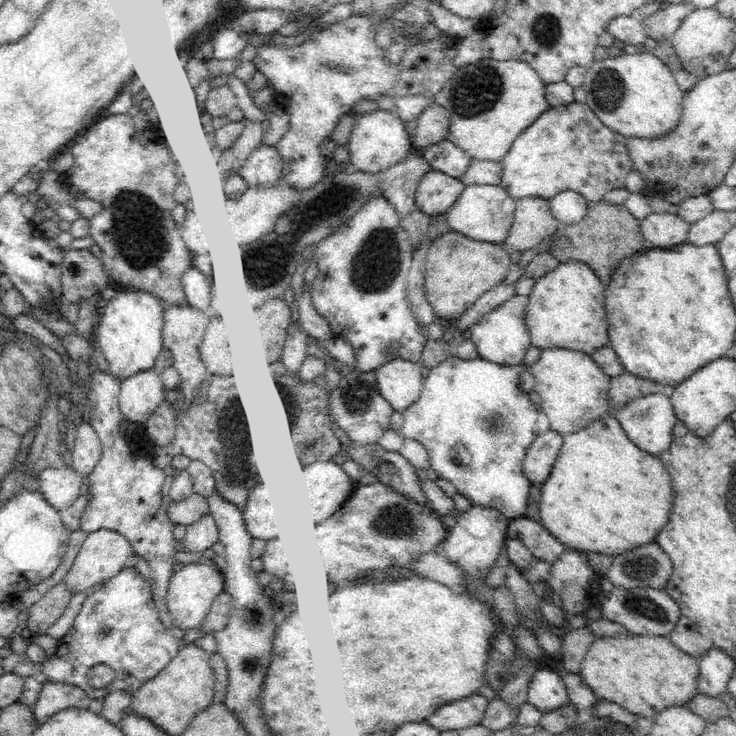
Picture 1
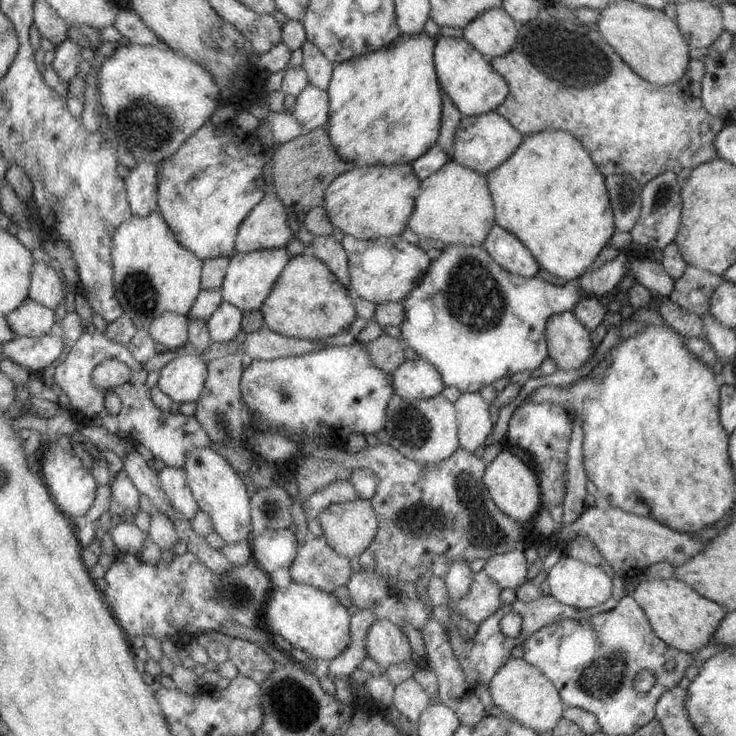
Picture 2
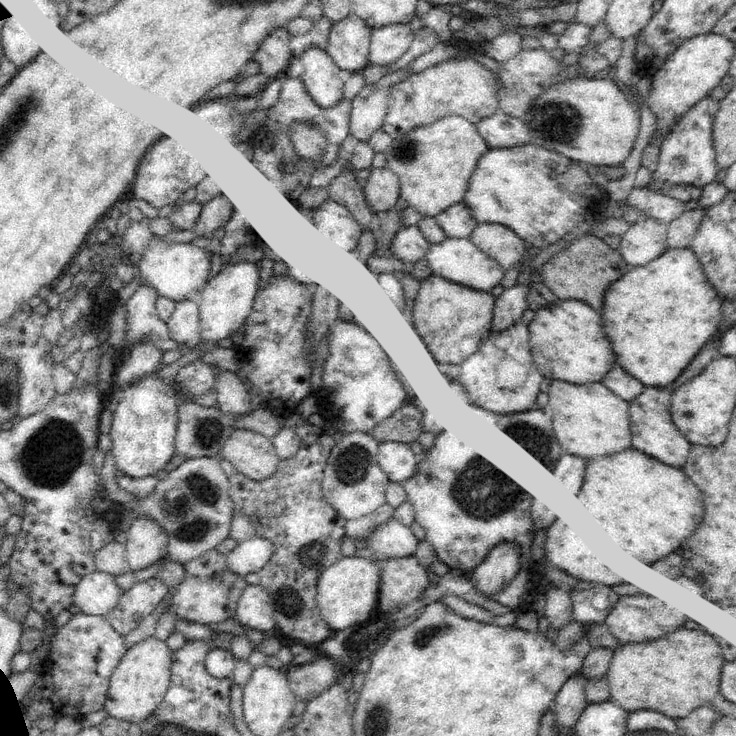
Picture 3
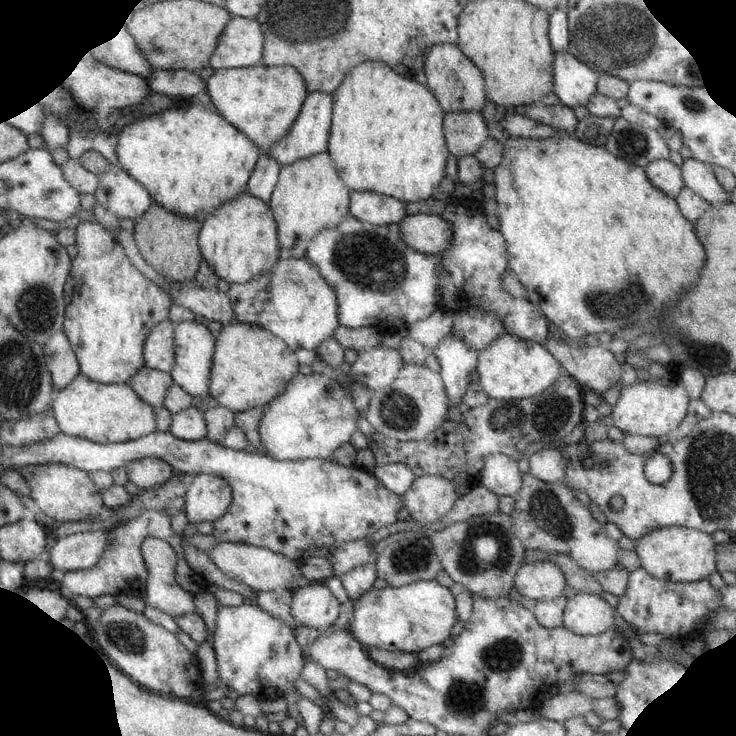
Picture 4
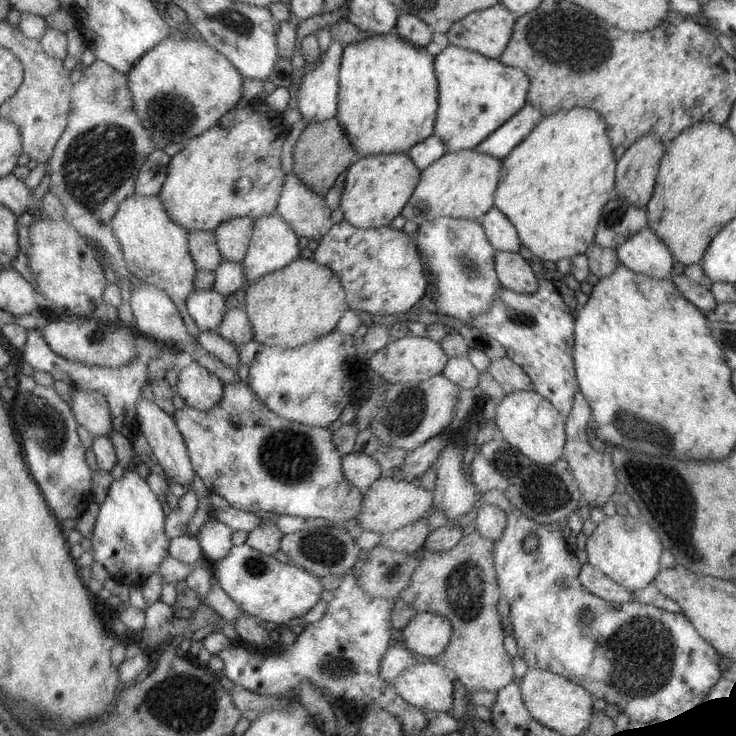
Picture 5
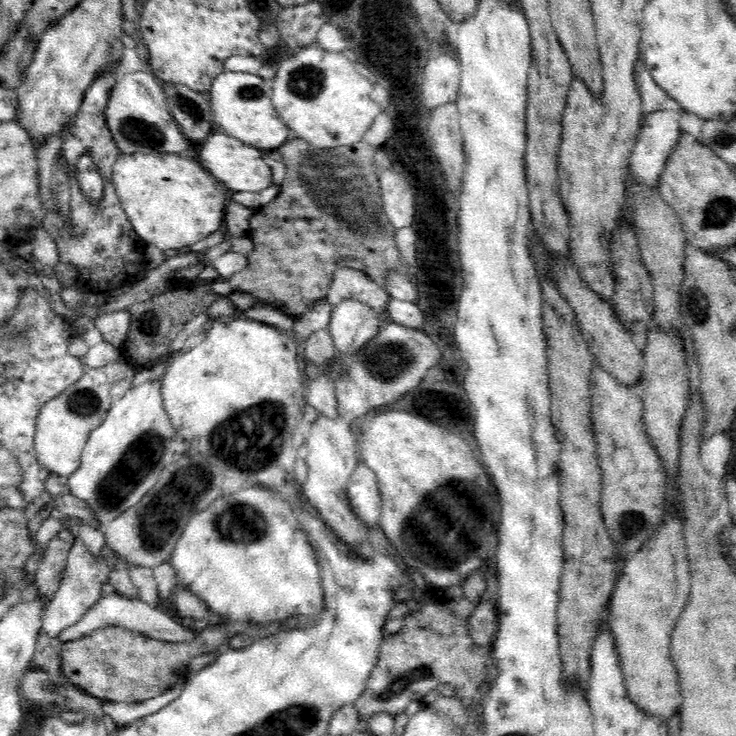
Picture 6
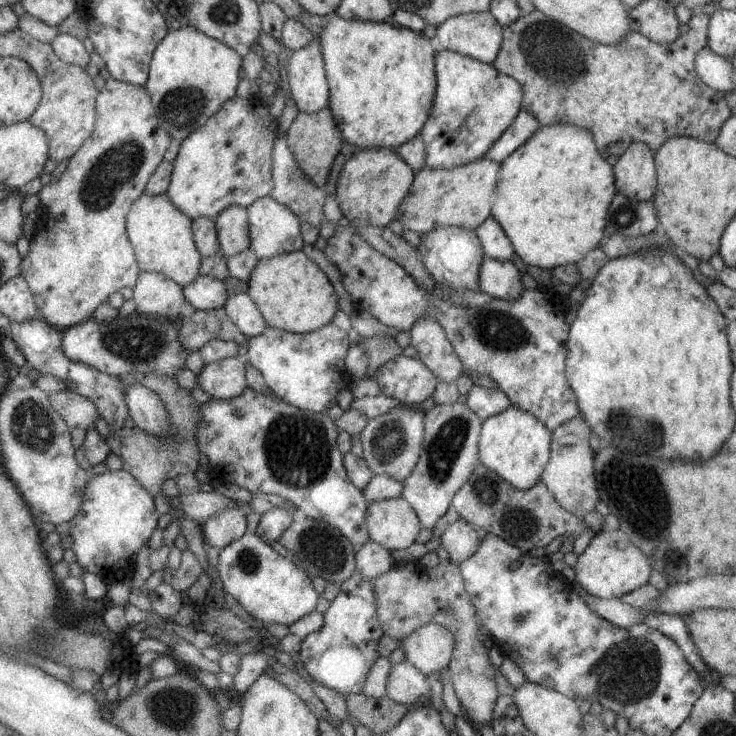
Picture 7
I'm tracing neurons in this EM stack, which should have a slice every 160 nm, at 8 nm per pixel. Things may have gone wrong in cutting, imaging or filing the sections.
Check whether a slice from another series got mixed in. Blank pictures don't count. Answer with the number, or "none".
6

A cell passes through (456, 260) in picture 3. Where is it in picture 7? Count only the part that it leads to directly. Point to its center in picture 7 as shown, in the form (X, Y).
(273, 230)

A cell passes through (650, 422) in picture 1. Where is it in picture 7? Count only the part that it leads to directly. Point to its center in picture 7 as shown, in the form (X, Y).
(524, 126)

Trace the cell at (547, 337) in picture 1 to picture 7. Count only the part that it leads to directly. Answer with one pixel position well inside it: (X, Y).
(372, 183)

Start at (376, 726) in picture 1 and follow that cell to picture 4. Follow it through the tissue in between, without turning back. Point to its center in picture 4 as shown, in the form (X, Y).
(597, 246)

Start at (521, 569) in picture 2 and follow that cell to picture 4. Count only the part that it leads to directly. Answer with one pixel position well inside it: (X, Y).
(548, 465)

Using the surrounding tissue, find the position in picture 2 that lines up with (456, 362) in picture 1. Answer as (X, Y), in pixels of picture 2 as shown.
(409, 321)

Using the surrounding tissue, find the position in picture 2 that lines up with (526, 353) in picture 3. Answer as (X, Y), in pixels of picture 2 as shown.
(367, 237)

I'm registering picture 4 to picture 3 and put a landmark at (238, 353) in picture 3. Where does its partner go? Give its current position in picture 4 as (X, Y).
(325, 547)

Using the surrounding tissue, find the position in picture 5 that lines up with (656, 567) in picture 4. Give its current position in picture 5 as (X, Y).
(524, 695)

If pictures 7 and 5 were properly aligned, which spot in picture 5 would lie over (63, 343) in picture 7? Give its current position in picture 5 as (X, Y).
(61, 336)

